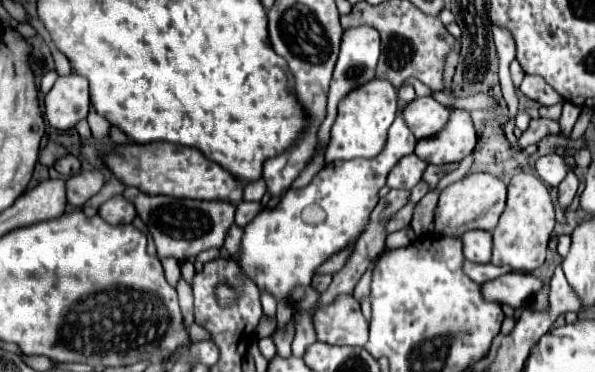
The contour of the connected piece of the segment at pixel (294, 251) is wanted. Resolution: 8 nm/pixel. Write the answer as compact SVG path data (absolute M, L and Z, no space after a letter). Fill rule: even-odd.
M401 115L395 117L389 127L389 139L377 159L351 159L337 161L323 167L313 181L303 189L289 189L275 209L263 209L251 223L245 225L241 247L231 255L247 279L251 279L259 291L267 291L275 301L291 297L291 291L297 287L307 287L317 271L333 253L343 249L353 241L365 227L373 207L377 205L377 191L385 185L385 179L391 167L405 155L413 153L417 145L415 135L409 131ZM311 205L317 205L325 211L323 221L307 223L303 211Z

